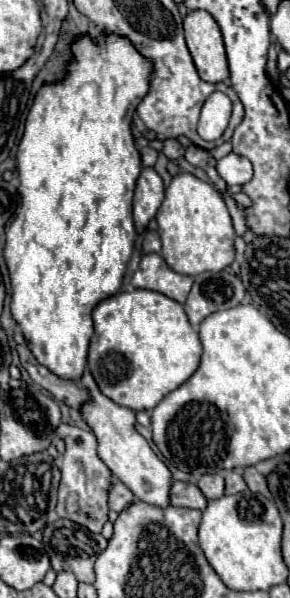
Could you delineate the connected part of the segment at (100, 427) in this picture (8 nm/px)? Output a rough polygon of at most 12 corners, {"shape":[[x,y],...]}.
{"shape":[[103,396],[79,412],[97,454],[139,500],[167,506],[171,472],[135,430],[135,412]]}

